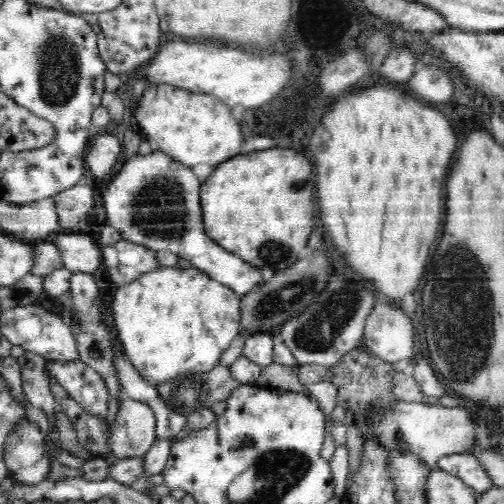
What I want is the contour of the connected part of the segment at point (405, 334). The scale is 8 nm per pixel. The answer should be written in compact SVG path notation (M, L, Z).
M377 302L365 320L364 332L359 343L363 350L386 363L416 357L414 322L402 307Z

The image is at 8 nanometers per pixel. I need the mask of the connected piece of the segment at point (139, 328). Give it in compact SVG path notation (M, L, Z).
M163 266L141 273L130 284L117 287L112 300L112 320L127 359L144 380L158 385L186 372L208 372L220 363L221 354L240 333L241 300L228 285L196 267Z

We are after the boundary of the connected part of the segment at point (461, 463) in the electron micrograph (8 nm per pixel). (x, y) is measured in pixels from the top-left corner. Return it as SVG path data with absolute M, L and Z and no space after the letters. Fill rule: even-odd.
M470 453L444 456L440 458L436 468L462 479L477 494L494 487L492 479L488 477L486 470L480 463L480 459Z

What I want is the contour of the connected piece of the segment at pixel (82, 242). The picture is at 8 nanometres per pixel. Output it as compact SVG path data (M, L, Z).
M64 234L56 238L58 252L70 272L98 272L102 248L89 234Z

